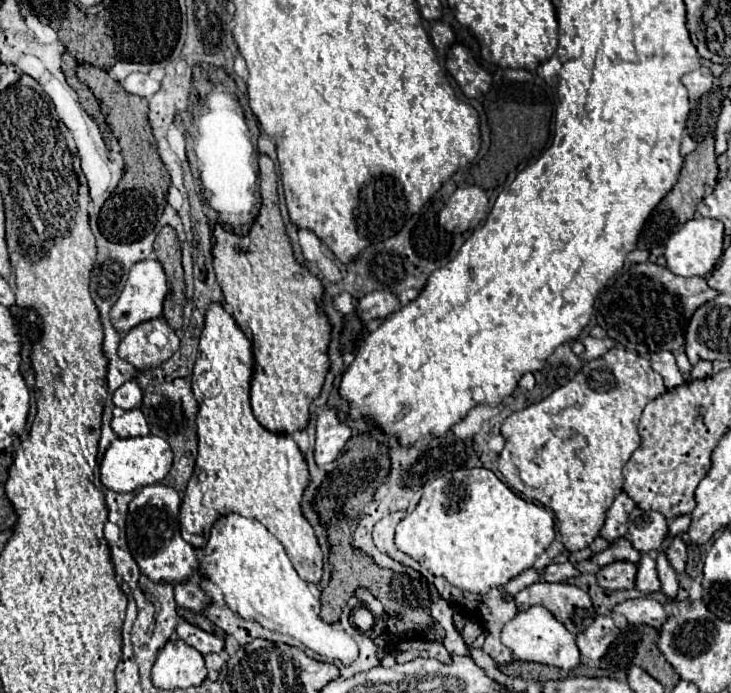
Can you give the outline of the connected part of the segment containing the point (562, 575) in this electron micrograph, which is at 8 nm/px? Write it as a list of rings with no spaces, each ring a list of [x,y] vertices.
[[[549,562],[543,572],[541,572],[541,580],[545,582],[563,582],[565,578],[571,578],[575,576],[579,570],[571,564],[571,562],[565,562],[565,564],[555,564],[555,562]]]

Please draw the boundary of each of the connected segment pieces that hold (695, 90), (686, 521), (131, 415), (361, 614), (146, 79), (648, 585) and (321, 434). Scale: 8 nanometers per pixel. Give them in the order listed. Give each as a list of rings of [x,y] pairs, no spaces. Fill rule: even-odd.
[[[701,64],[697,70],[683,76],[683,86],[689,90],[689,100],[699,100],[711,90],[715,76],[711,74],[709,64]]]
[[[689,514],[669,520],[669,534],[667,534],[667,542],[671,542],[675,536],[685,534],[685,532],[689,530],[689,524],[691,524],[691,516],[689,516]]]
[[[139,408],[135,410],[127,410],[121,416],[115,416],[111,422],[113,430],[117,436],[121,438],[131,438],[131,436],[147,436],[149,434],[149,426],[145,422],[145,416],[141,414]]]
[[[357,608],[357,610],[353,612],[353,622],[355,622],[355,626],[357,626],[361,632],[367,632],[369,628],[373,628],[375,618],[373,618],[373,614],[371,614],[367,608]]]
[[[135,72],[135,74],[129,74],[127,80],[125,80],[125,90],[129,94],[137,94],[137,96],[143,96],[143,98],[151,98],[159,88],[161,88],[161,82],[153,80],[149,74],[141,74],[141,72]]]
[[[651,554],[641,556],[635,588],[641,590],[643,594],[651,594],[651,592],[657,592],[661,588],[661,582],[659,582],[659,576],[657,576],[657,566],[655,566],[655,560],[653,560]]]
[[[327,408],[317,418],[317,442],[315,442],[315,462],[325,466],[343,452],[347,440],[351,438],[351,428],[339,420],[335,408]]]

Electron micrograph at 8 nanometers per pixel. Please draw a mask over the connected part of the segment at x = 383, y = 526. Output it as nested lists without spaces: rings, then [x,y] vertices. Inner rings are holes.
[[[399,510],[399,512],[393,512],[393,514],[385,516],[383,520],[379,520],[379,522],[375,524],[375,528],[373,528],[373,542],[375,542],[375,546],[377,546],[383,554],[387,554],[387,556],[391,556],[393,560],[401,562],[401,564],[405,564],[405,566],[411,566],[411,568],[415,568],[416,571],[421,572],[421,564],[419,564],[419,562],[413,562],[413,558],[409,558],[407,554],[399,552],[399,550],[395,548],[395,542],[393,542],[395,524],[403,518],[403,514],[407,514],[407,512],[405,512],[405,510]]]

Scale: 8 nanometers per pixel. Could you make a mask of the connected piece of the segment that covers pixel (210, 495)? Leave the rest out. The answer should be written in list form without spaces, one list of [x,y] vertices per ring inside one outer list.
[[[211,304],[205,320],[205,328],[199,340],[199,354],[193,368],[192,390],[199,402],[197,416],[197,438],[199,456],[195,462],[193,476],[185,490],[185,500],[181,504],[181,536],[193,548],[205,548],[209,534],[219,516],[239,514],[245,518],[259,520],[275,538],[283,544],[289,560],[293,562],[297,574],[311,584],[319,584],[323,576],[323,550],[317,542],[315,530],[301,510],[301,498],[311,482],[307,462],[297,446],[289,446],[289,438],[267,432],[253,416],[249,402],[249,382],[253,380],[253,348],[245,334],[237,328],[231,314],[221,304]]]

